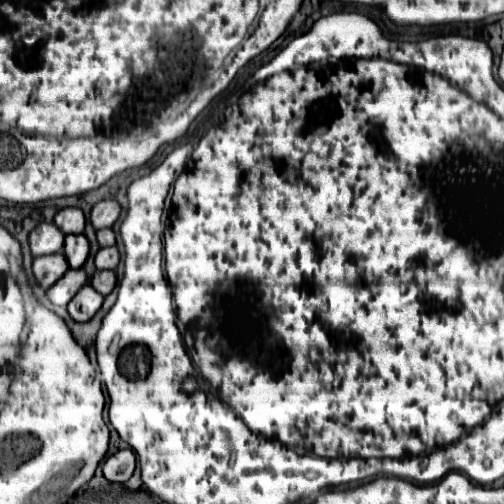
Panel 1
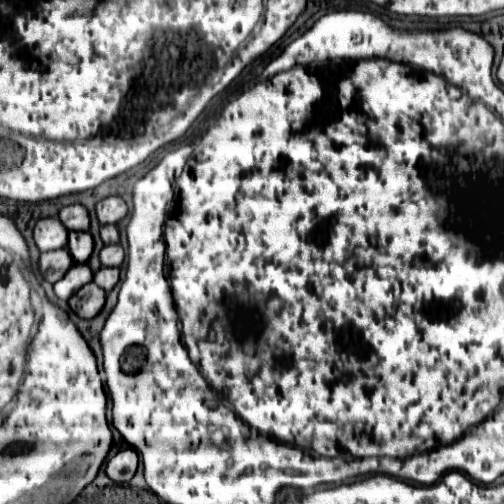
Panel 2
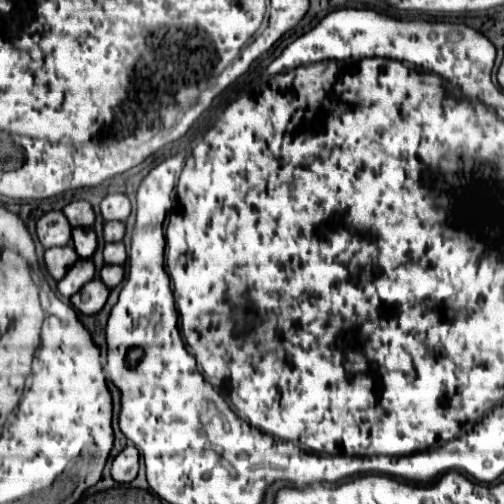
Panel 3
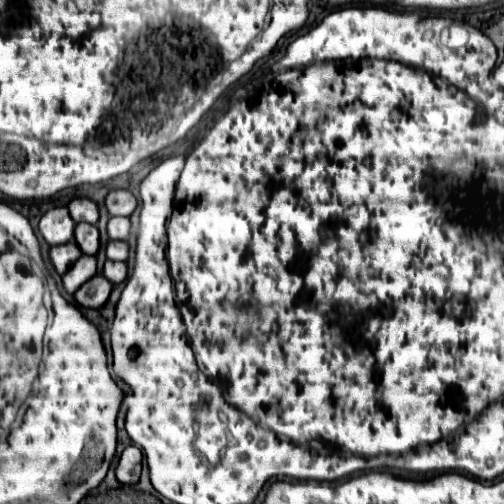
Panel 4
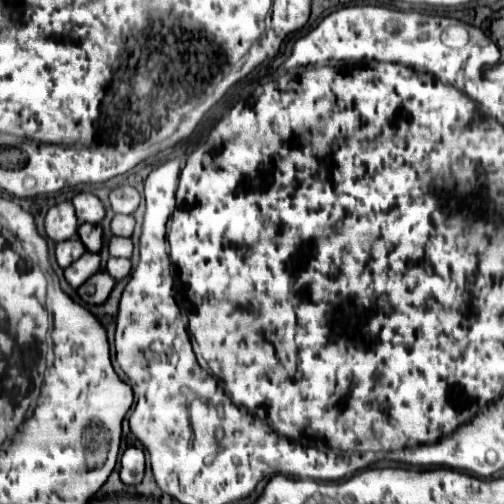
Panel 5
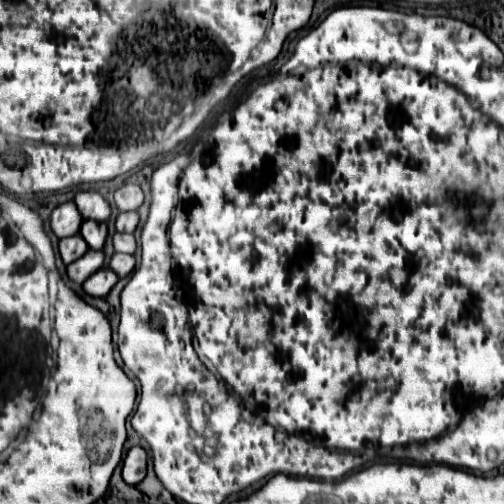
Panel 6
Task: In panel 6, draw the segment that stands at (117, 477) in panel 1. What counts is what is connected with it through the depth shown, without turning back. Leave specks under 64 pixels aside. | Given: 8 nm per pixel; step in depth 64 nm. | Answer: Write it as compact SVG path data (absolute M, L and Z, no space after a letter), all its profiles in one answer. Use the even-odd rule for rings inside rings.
M134 446L128 450L124 464L122 464L122 478L128 484L138 484L144 480L146 476L146 462L148 462L148 454L144 448Z

